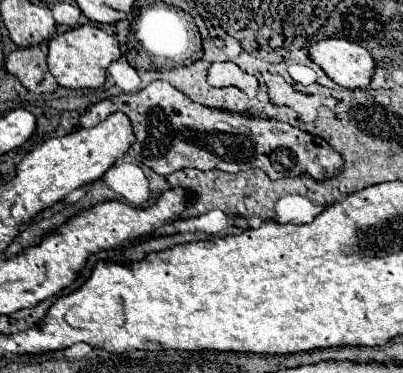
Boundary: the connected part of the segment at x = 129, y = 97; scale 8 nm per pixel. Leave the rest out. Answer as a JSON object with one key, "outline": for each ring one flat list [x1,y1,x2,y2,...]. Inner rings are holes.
{"outline":[[163,80,151,82,135,94,119,94,87,106,79,114,77,128,93,128,113,112,123,112,131,120,135,130,135,144,131,146,133,156,157,174,171,174,179,168,223,172,261,168,271,180,279,180,283,176,299,176,301,172,307,172,313,178,325,178,337,174,343,166,339,154,331,150,323,138,311,136,287,122,245,118,241,114,203,106],[277,148,287,148,295,156,295,166,291,170,277,172,273,168,271,154]]}

